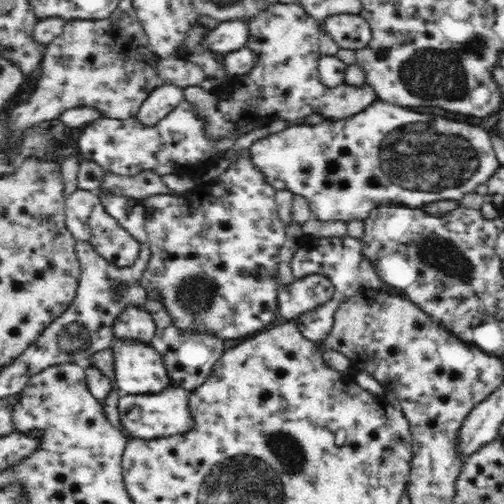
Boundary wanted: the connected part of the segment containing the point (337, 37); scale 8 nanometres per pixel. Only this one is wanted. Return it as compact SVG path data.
M338 14L328 16L322 23L318 23L321 33L340 46L340 49L354 50L365 48L370 43L372 31L361 15Z

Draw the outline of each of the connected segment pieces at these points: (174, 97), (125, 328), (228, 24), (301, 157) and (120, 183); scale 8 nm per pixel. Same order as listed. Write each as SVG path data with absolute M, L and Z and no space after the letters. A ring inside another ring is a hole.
M166 83L161 87L156 87L146 97L136 118L143 127L149 127L158 123L169 111L174 110L180 101L184 101L183 90L176 85Z
M136 306L126 307L114 323L113 338L131 338L150 344L156 329L155 320L149 311Z
M244 20L220 22L215 28L206 30L201 46L217 56L247 47L250 30Z
M378 99L376 102L373 102L366 110L360 111L358 114L351 115L348 119L342 120L340 122L339 120L329 120L328 122L320 122L318 125L304 125L304 126L289 126L285 130L282 130L282 132L278 132L278 134L271 134L268 135L265 138L261 138L257 141L255 141L249 148L251 153L251 159L252 162L255 163L255 166L263 173L263 177L266 179L266 181L271 185L272 189L274 191L288 191L292 193L292 196L294 195L300 195L303 196L309 204L310 210L312 211L312 214L314 216L314 220L322 221L322 222L328 222L328 220L341 220L346 222L350 222L350 220L364 220L368 214L371 212L372 209L381 207L381 206L388 206L388 205L404 205L409 206L410 208L422 208L424 205L430 204L431 202L438 202L441 200L460 200L466 193L471 193L474 191L474 188L478 186L478 184L485 184L486 180L500 168L500 161L497 159L495 149L492 146L491 143L491 135L490 133L486 132L486 130L482 130L482 128L478 128L478 126L470 126L470 124L464 124L464 122L454 122L454 120L446 120L444 118L444 134L438 134L434 128L432 128L432 116L428 116L428 114L425 113L418 113L415 111L412 111L412 109L409 109L408 107L401 107L393 105L389 102L382 102L380 99Z
M143 170L134 176L120 176L106 173L101 188L111 192L134 199L145 199L153 195L167 194L174 192L162 182L163 176L153 170Z

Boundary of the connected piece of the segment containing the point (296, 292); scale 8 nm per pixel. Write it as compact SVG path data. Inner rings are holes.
M317 274L305 275L303 279L296 279L293 283L284 285L280 289L277 298L277 312L282 318L294 319L302 313L307 313L310 309L323 305L324 302L332 298L333 294L334 285L332 285L329 278Z

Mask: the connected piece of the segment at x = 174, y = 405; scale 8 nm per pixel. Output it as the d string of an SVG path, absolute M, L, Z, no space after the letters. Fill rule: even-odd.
M168 386L156 394L121 395L117 403L121 425L136 439L155 439L161 436L184 435L193 429L193 416L189 412L189 391Z

